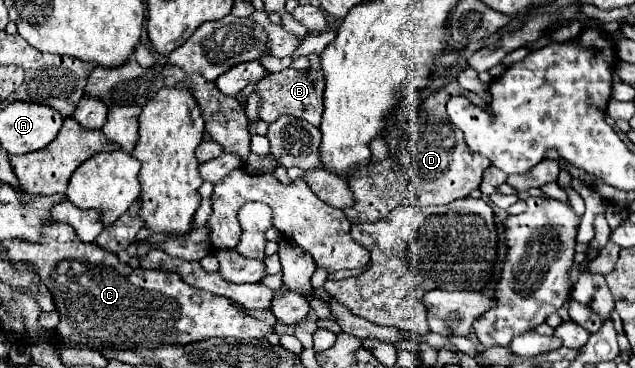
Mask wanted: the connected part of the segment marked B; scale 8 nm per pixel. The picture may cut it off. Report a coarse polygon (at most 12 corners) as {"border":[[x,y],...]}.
{"border":[[285,68],[267,74],[259,118],[291,116],[319,126],[321,70]]}

